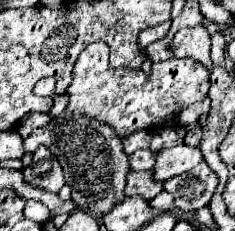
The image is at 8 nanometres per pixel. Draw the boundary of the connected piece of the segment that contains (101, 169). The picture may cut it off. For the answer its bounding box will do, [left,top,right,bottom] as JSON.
[23,111,129,213]

